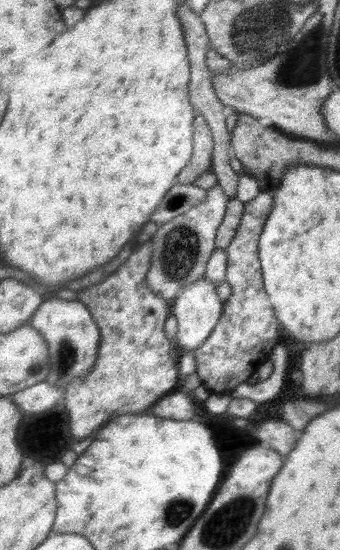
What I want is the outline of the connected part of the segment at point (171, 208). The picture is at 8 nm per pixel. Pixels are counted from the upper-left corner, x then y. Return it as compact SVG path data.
M176 182L169 189L169 192L165 193L156 212L153 212L150 221L161 227L163 224L169 223L169 220L189 212L193 206L203 202L205 197L205 189L195 187L193 184L184 185Z

